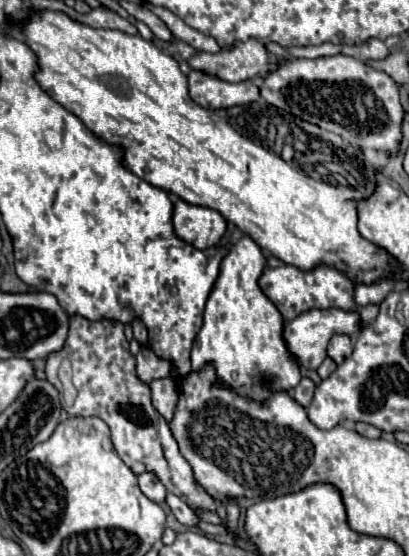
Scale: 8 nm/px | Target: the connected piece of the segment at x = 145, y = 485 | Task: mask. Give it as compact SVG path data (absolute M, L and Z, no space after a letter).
M144 471L138 475L138 485L140 485L140 491L154 503L164 503L166 501L166 495L168 495L168 489L154 477L154 473L150 471Z

